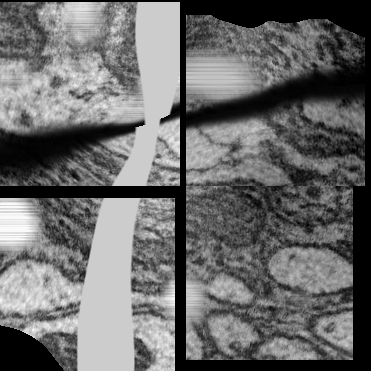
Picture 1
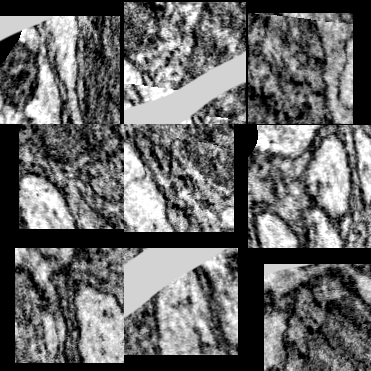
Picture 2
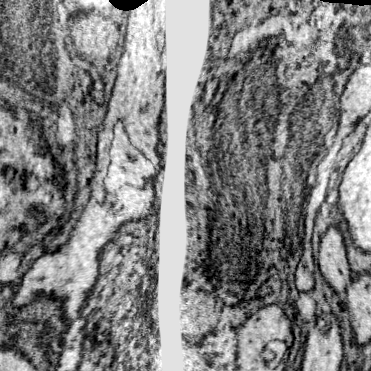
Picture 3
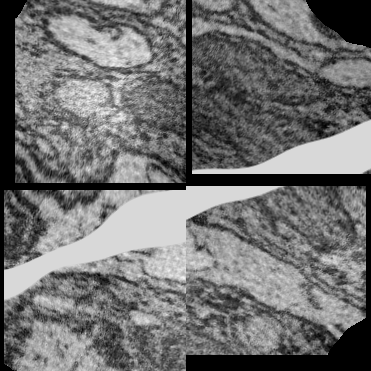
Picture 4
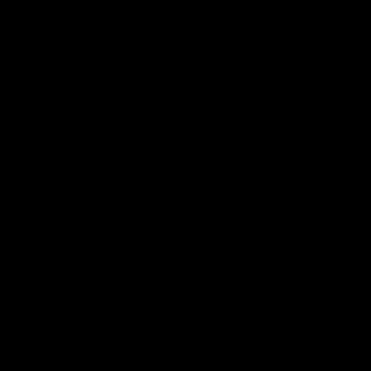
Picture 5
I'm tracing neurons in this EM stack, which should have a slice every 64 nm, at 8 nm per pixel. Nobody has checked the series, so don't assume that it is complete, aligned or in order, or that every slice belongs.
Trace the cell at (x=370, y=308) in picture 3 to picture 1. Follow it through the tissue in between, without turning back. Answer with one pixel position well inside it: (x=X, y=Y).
(x=278, y=350)

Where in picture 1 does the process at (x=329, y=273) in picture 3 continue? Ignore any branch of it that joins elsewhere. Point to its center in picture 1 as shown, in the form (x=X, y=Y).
(x=234, y=336)

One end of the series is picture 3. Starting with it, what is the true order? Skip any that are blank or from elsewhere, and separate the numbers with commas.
3, 4, 2, 1

